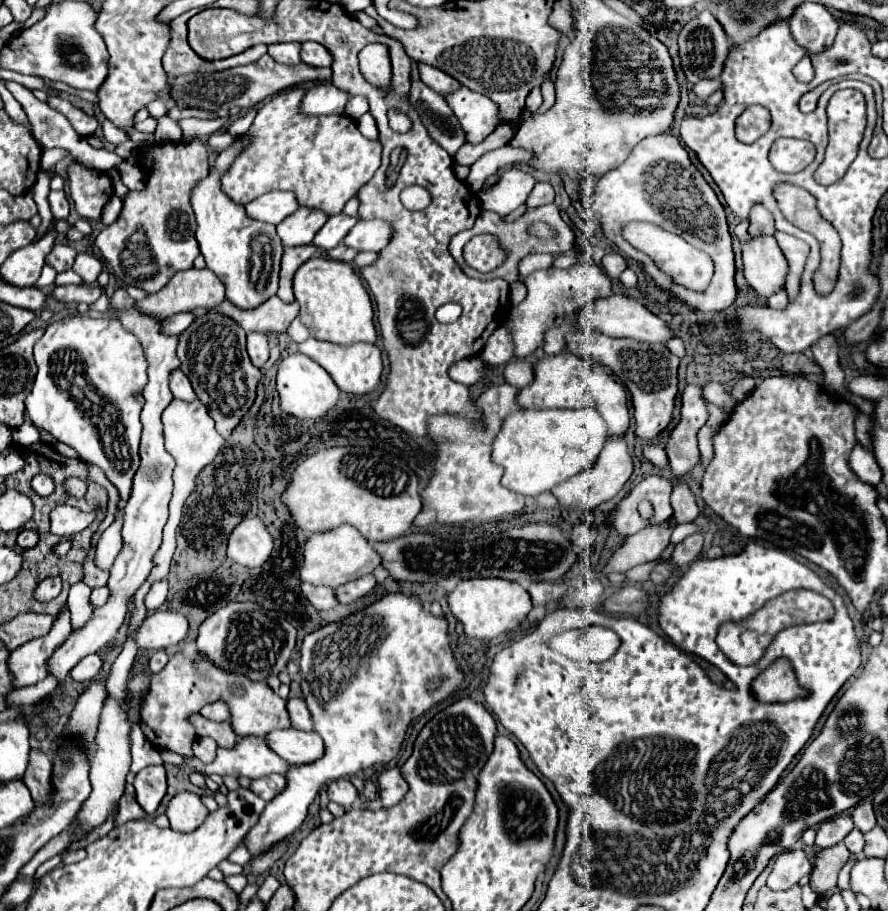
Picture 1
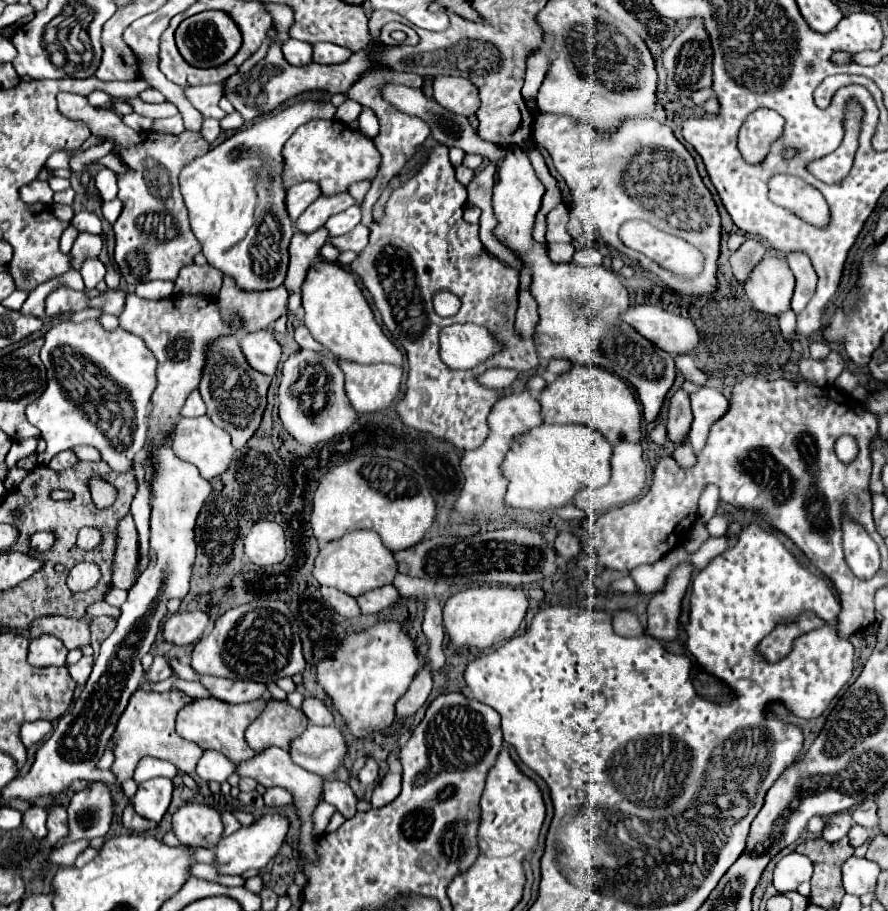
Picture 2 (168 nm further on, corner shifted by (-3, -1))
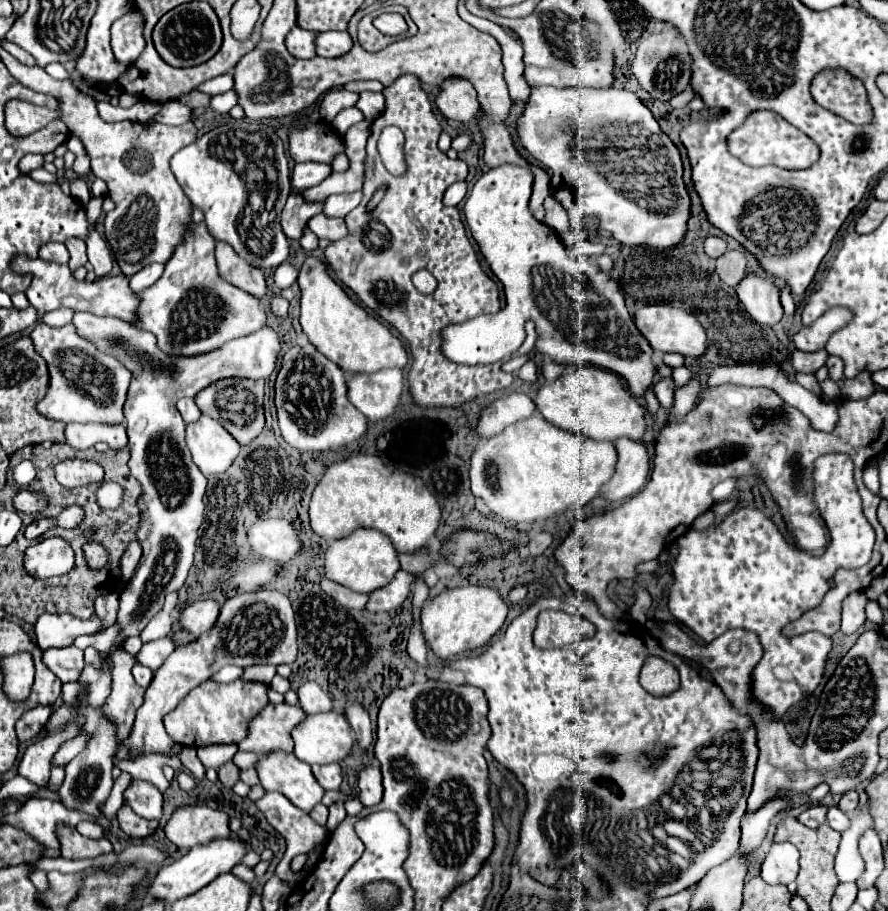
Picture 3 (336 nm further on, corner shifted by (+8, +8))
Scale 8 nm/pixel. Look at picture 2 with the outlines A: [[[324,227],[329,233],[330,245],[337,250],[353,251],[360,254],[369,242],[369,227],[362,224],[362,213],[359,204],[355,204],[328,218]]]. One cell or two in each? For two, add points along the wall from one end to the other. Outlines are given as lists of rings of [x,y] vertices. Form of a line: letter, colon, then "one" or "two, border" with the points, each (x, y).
A: two, border (361, 223), (339, 236), (330, 237)

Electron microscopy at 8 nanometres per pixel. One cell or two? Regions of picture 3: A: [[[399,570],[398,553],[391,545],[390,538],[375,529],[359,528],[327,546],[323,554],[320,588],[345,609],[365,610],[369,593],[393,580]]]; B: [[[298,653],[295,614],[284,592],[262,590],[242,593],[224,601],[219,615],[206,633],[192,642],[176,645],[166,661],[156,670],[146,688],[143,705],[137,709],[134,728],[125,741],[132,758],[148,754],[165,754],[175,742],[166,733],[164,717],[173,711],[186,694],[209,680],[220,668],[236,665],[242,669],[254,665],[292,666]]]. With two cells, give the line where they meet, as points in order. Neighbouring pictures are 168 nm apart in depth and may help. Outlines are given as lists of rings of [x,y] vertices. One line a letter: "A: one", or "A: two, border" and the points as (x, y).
A: two, border (322, 577), (330, 578), (348, 588), (368, 594)
B: one

